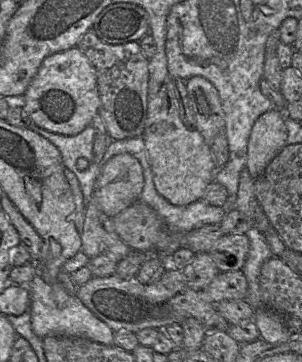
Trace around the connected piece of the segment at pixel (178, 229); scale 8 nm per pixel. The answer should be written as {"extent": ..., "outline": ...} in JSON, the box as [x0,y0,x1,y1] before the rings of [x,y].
{"extent":[139,165,226,233],"outline":[[[150,165],[142,166],[144,186],[139,201],[152,207],[162,218],[167,229],[173,233],[186,233],[204,225],[219,224],[226,211],[199,200],[188,205],[171,204],[157,191]]]}

